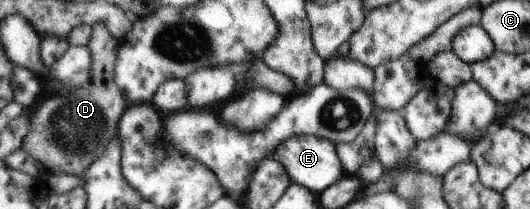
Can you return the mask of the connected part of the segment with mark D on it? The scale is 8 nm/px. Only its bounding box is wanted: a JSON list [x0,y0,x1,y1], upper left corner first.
[23,23,128,176]

